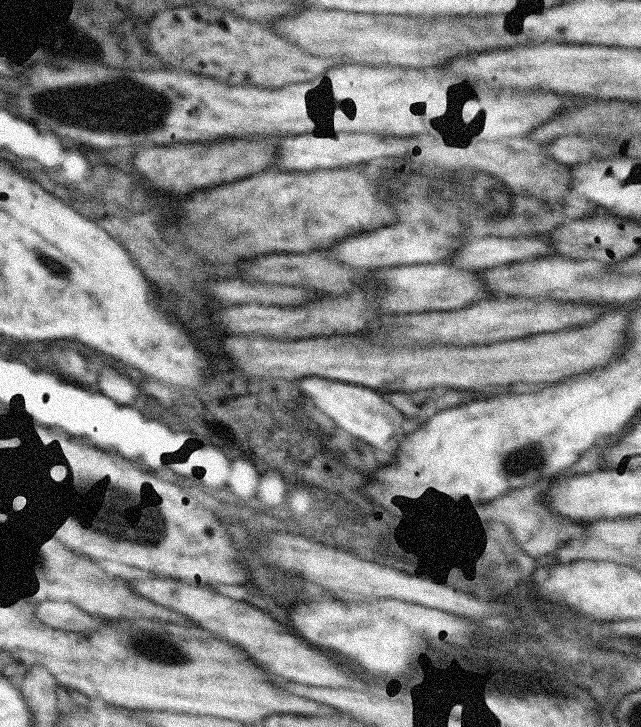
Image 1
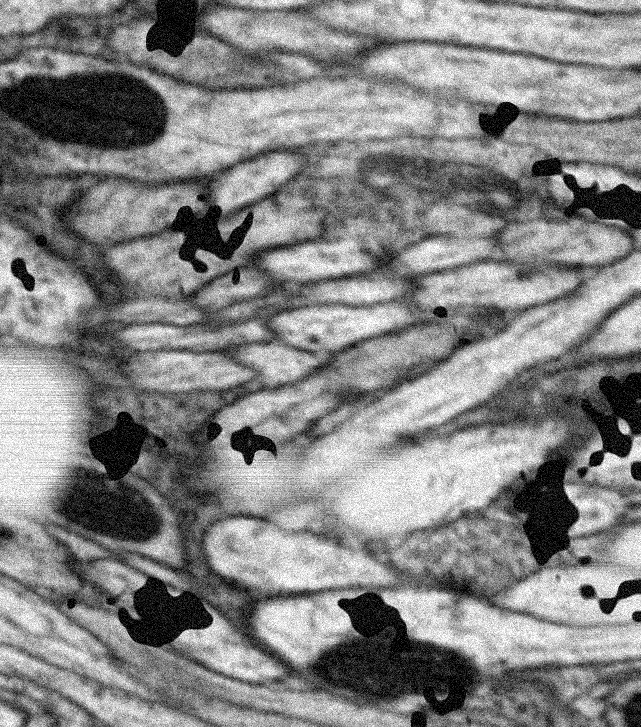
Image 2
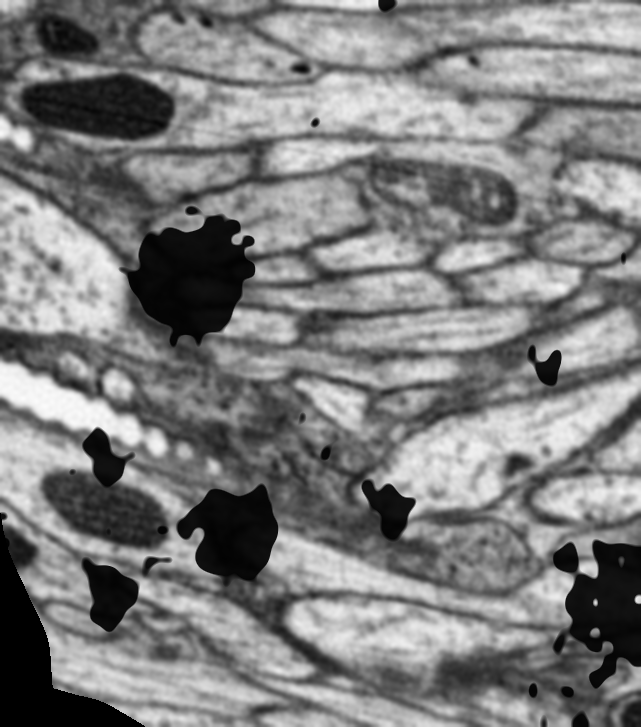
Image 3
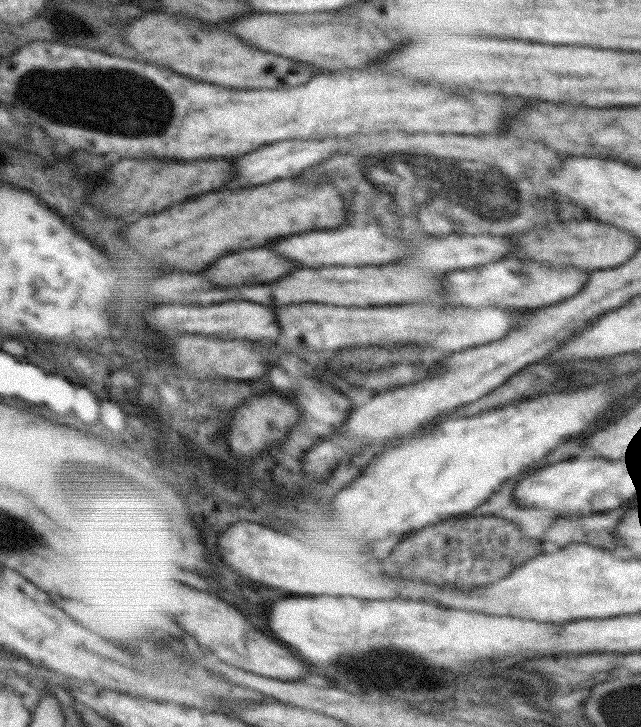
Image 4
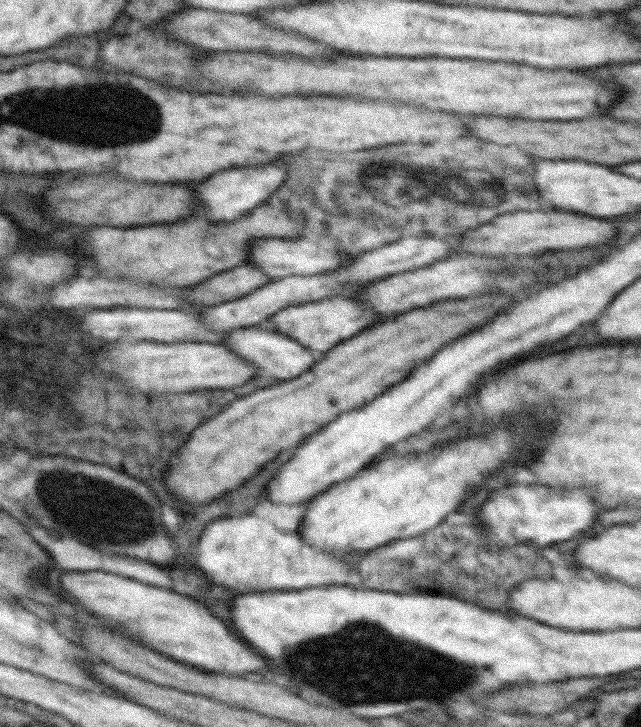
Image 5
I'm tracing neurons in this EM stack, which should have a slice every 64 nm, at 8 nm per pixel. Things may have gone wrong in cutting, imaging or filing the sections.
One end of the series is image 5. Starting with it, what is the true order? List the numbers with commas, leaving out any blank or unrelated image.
5, 2, 4, 3, 1

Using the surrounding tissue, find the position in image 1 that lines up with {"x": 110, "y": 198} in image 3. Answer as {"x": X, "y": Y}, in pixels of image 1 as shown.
{"x": 110, "y": 198}

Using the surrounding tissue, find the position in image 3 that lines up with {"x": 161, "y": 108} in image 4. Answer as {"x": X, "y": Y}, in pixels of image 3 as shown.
{"x": 159, "y": 108}

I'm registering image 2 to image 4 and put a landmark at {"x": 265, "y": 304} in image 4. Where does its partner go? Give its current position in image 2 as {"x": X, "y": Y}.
{"x": 270, "y": 316}

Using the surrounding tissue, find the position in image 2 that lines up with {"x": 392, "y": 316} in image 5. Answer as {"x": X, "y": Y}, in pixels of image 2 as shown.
{"x": 411, "y": 318}

